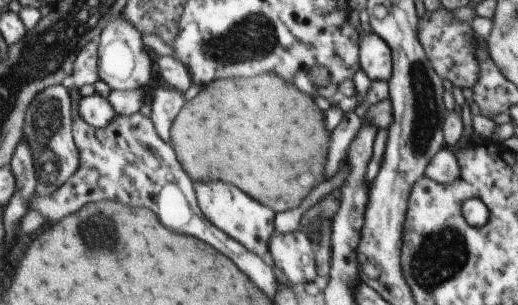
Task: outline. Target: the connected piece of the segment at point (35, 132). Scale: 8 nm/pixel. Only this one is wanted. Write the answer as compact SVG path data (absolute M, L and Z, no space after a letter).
M68 84L45 88L31 101L25 114L23 136L27 138L33 152L33 163L37 178L36 192L41 197L56 192L76 171L80 164L80 151L73 137L73 94Z

